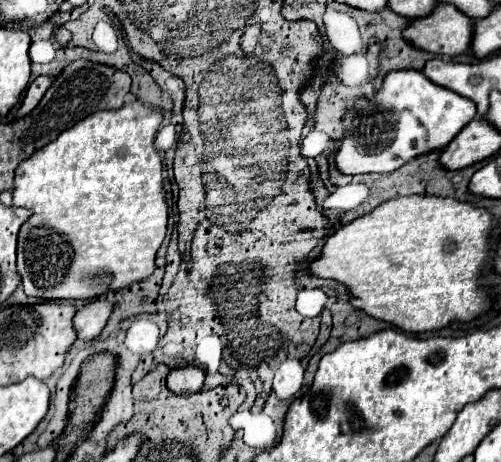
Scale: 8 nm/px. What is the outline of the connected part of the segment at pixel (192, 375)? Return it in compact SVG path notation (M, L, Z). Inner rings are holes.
M198 367L172 369L172 373L168 375L168 389L178 395L192 395L192 393L202 391L204 377L206 373Z

